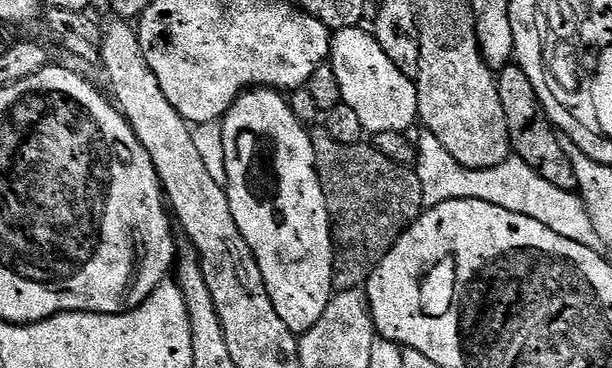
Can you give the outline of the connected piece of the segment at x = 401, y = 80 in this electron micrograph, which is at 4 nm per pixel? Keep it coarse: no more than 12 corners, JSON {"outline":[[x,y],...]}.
{"outline":[[339,29],[330,63],[365,133],[407,133],[413,77],[371,31]]}

